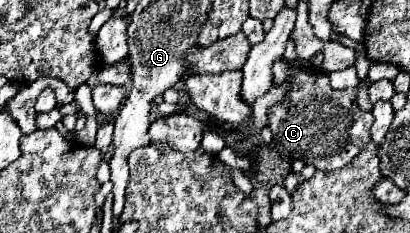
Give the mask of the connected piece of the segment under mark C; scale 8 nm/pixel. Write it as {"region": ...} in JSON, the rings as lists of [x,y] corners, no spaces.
{"region":[[[285,59],[273,65],[273,83],[291,81],[285,97],[269,109],[269,129],[273,131],[273,147],[285,159],[301,159],[323,171],[335,171],[345,167],[357,153],[371,141],[369,129],[373,115],[365,113],[357,105],[357,89],[337,91],[331,87],[327,73],[307,71]]]}

